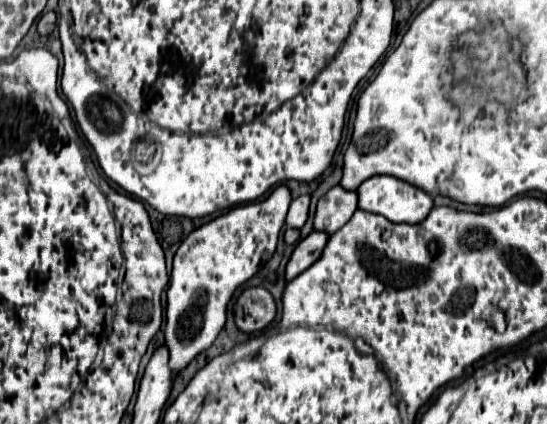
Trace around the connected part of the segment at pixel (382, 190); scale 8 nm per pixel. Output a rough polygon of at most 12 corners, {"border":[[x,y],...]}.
{"border":[[395,176],[359,188],[359,208],[417,224],[433,198]]}

